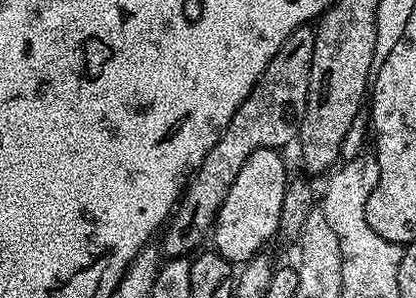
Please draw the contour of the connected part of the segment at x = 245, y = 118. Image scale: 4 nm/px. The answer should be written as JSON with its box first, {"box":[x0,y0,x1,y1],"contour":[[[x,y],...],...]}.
{"box":[160,24,316,258],"contour":[[[310,24],[296,28],[296,32],[292,32],[292,36],[284,40],[284,44],[280,44],[276,56],[272,56],[268,68],[264,68],[260,80],[254,85],[244,104],[236,108],[236,116],[232,116],[228,128],[224,128],[212,152],[204,156],[200,168],[187,182],[186,189],[168,220],[161,235],[162,242],[160,241],[163,255],[171,258],[193,255],[205,238],[207,241],[214,220],[224,204],[224,196],[228,196],[228,188],[232,188],[236,176],[240,176],[240,168],[248,164],[248,156],[261,150],[278,150],[297,139],[304,120],[304,108],[308,104],[308,76],[312,72],[312,48],[316,48],[314,32],[315,27]]]}

